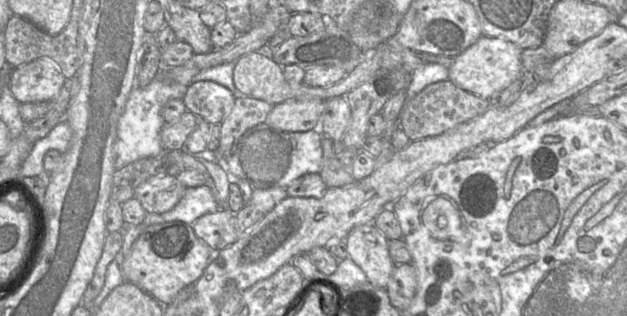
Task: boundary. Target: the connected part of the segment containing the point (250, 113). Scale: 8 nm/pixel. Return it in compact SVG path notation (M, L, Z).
M252 97L235 99L230 113L220 124L219 161L229 157L240 137L250 128L265 122L273 105Z

